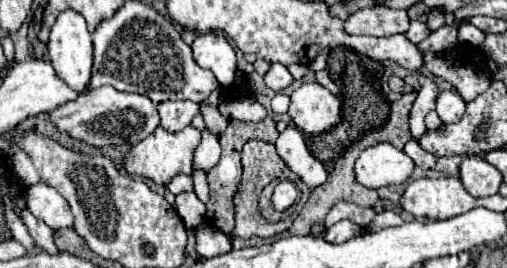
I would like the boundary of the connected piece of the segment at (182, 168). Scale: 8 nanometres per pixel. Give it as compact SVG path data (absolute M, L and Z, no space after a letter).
M158 126L148 138L132 146L132 150L124 158L124 168L132 178L150 178L158 186L166 186L176 174L192 174L192 158L194 150L200 144L200 130L186 126L184 130L170 134L162 126Z

